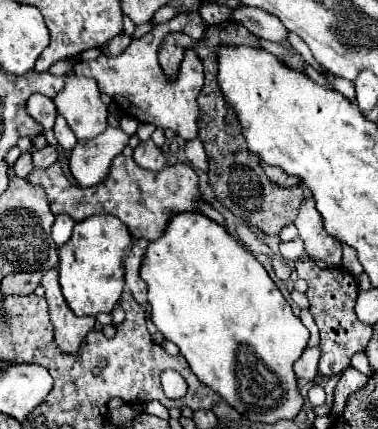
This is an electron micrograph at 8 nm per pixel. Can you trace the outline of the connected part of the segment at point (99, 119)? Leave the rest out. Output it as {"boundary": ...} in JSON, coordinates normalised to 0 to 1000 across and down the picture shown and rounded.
{"boundary":[[[196,133],[180,142],[185,166],[169,175],[169,207],[143,226],[143,245],[206,324],[249,324],[286,296],[286,254],[265,231],[254,189],[196,175],[196,156],[212,138]]]}

